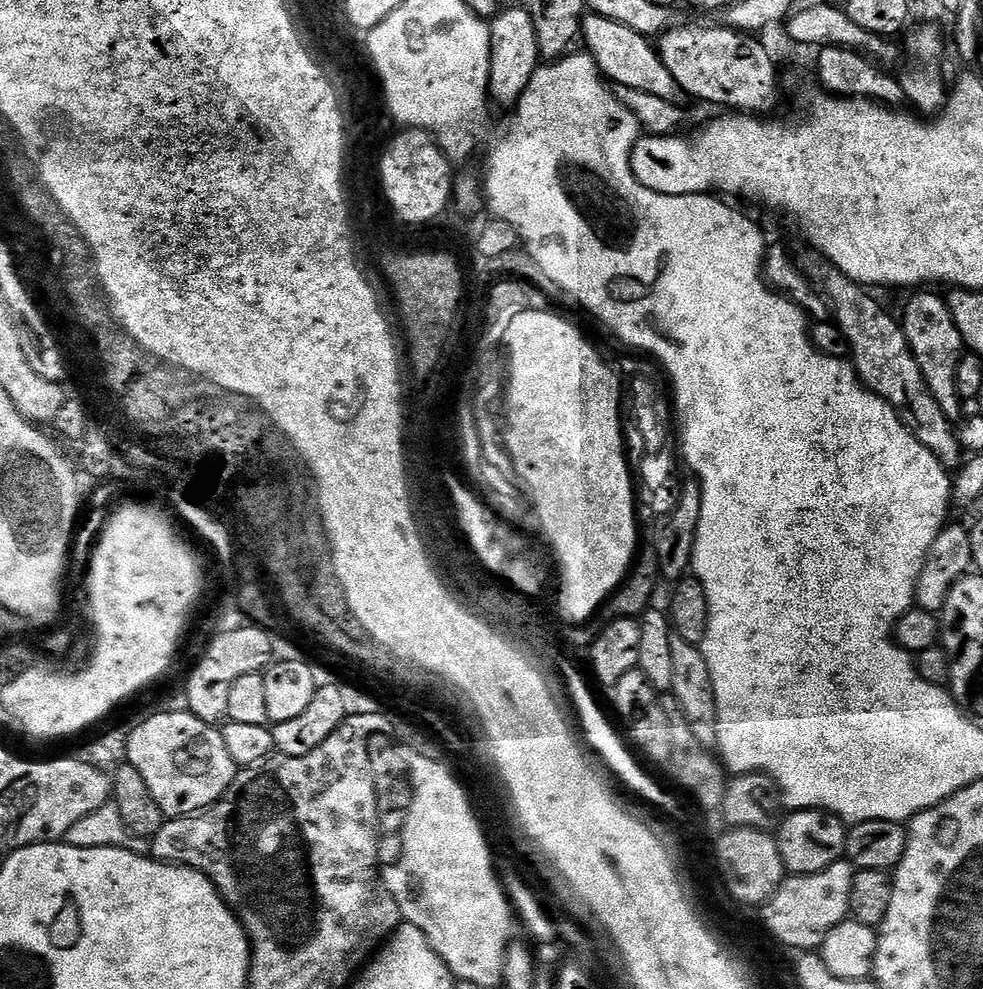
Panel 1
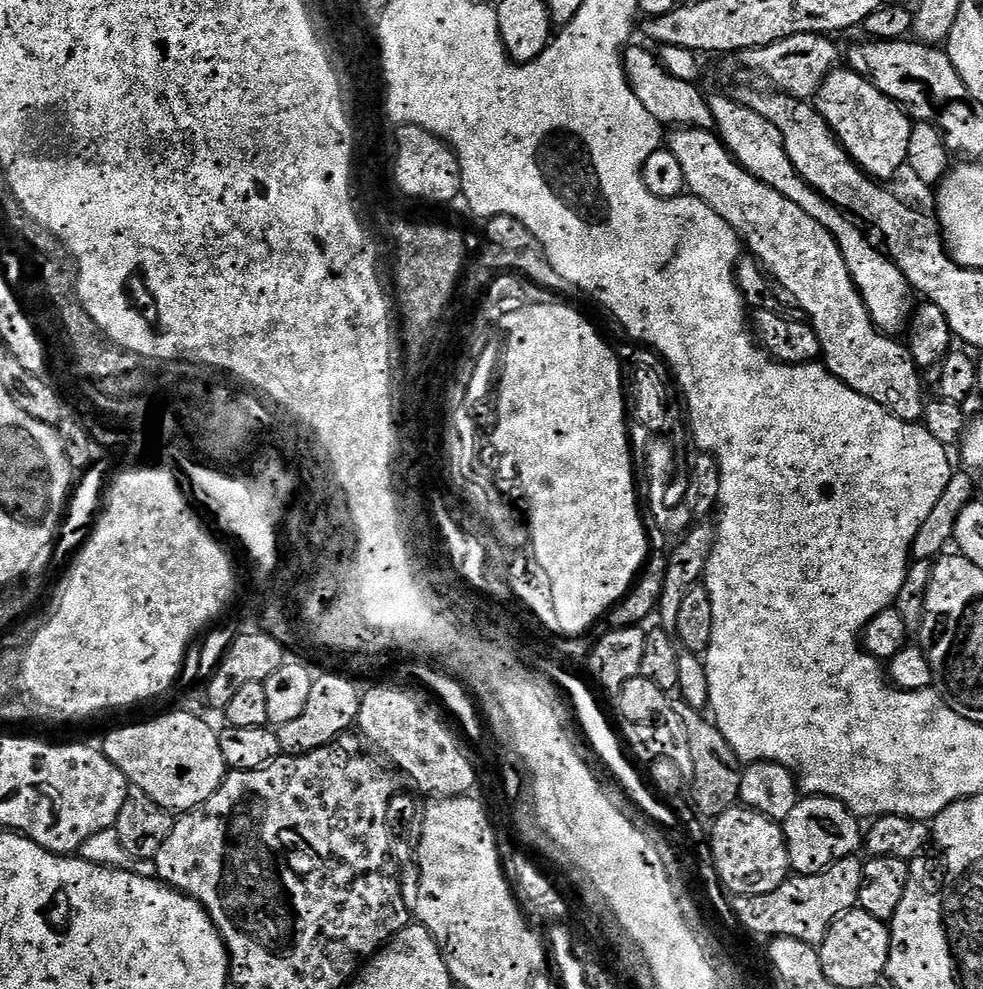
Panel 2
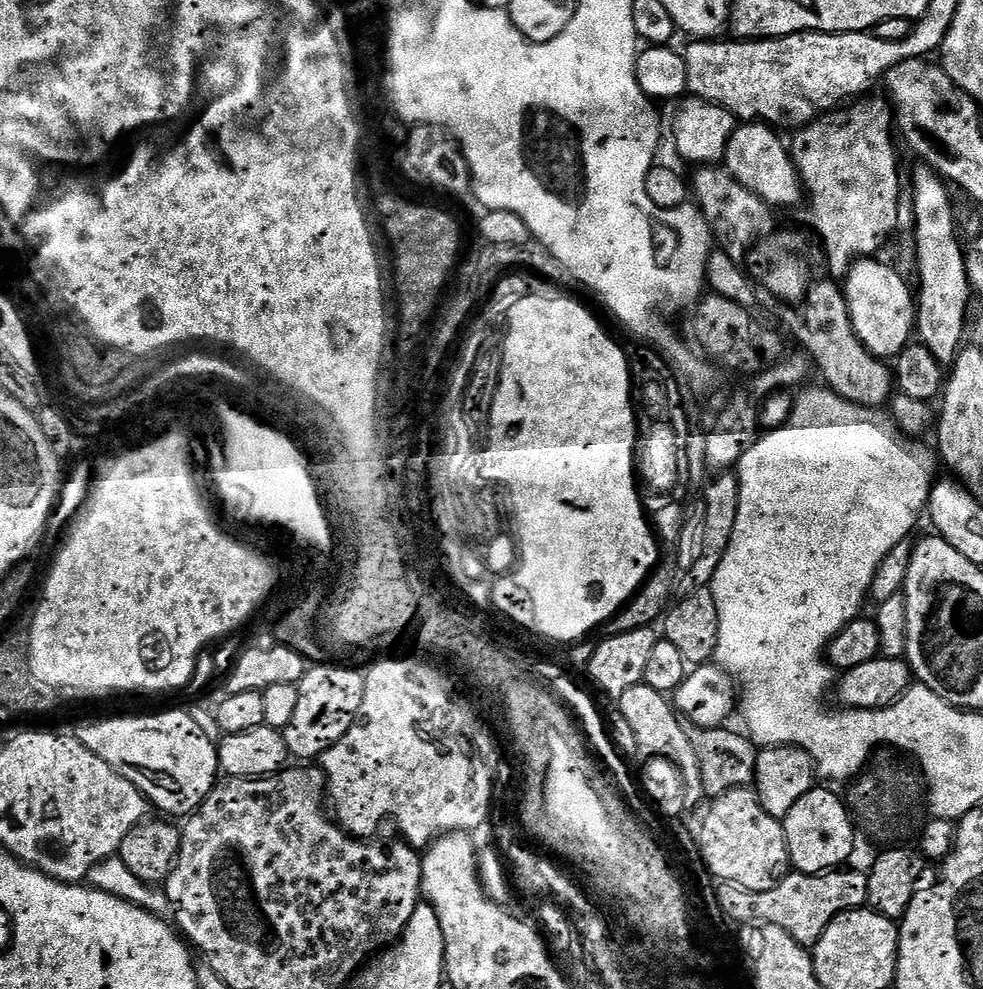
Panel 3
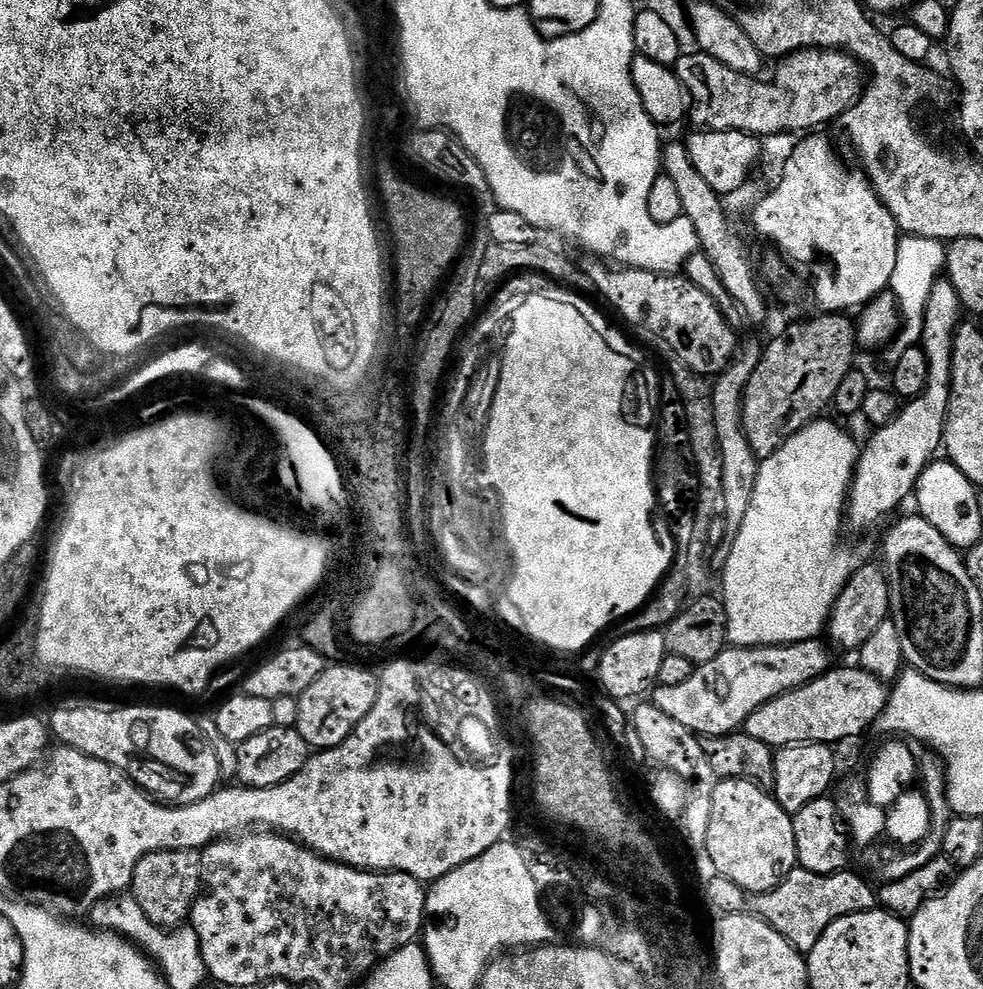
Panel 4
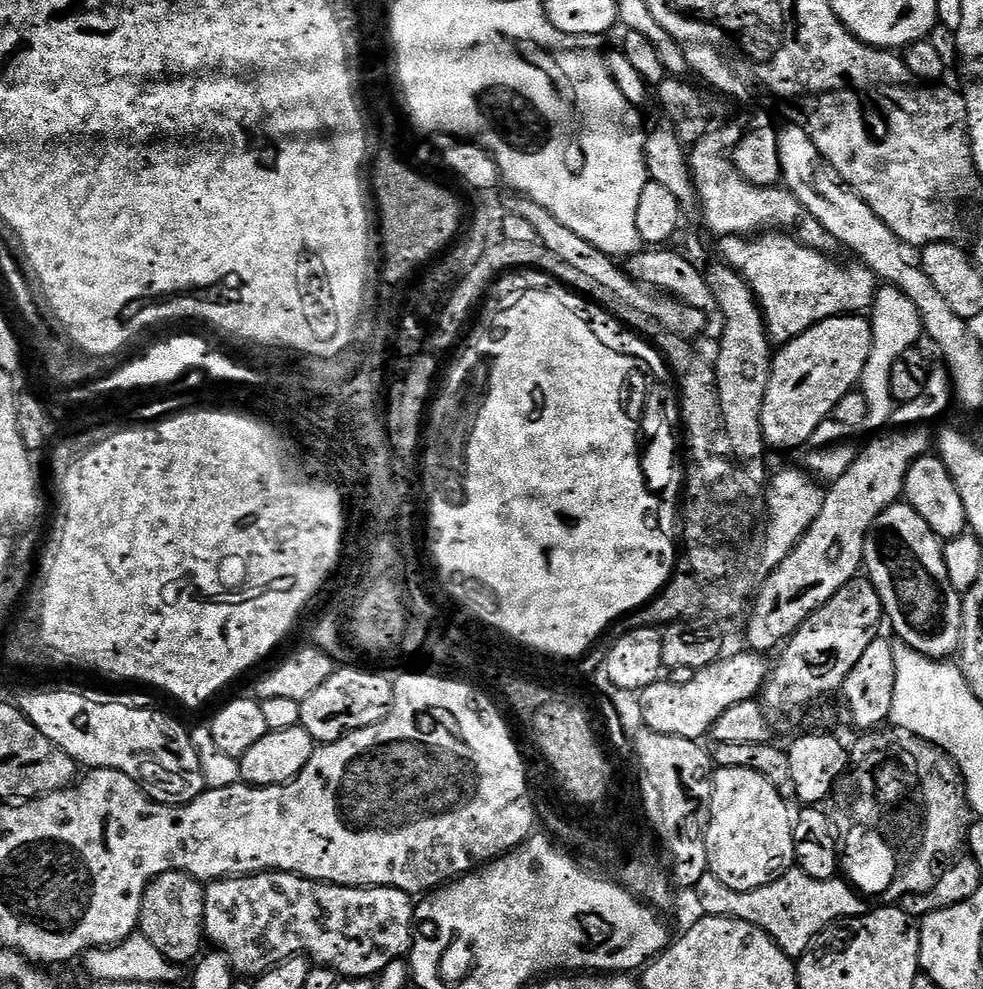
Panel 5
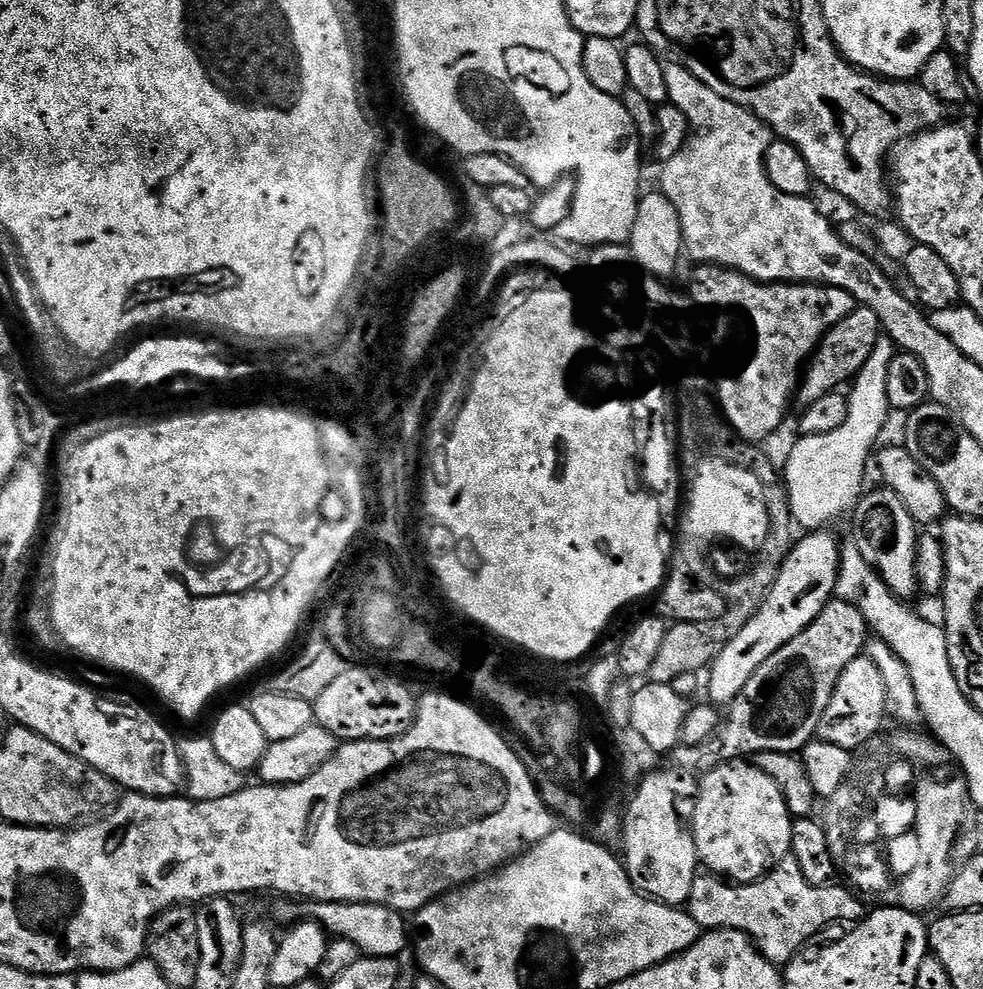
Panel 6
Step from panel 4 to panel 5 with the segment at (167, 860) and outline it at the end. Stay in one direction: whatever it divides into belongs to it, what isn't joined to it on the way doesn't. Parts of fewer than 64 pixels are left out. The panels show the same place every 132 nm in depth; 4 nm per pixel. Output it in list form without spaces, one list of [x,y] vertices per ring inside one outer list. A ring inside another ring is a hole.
[[[167,872],[155,876],[144,892],[138,925],[139,935],[154,942],[154,946],[162,950],[162,954],[166,954],[166,958],[175,964],[191,965],[201,955],[200,947],[206,944],[204,889],[205,885],[187,872]]]

